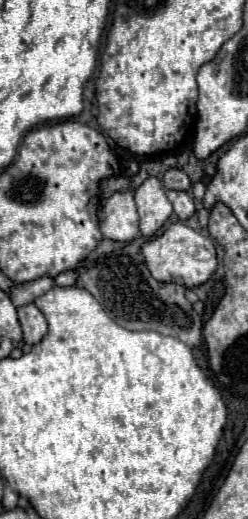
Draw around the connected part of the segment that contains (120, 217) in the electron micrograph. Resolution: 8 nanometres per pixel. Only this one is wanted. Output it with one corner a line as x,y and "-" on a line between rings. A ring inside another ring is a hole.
132,190
114,192
98,210
100,230
104,238
128,242
138,236
138,214

